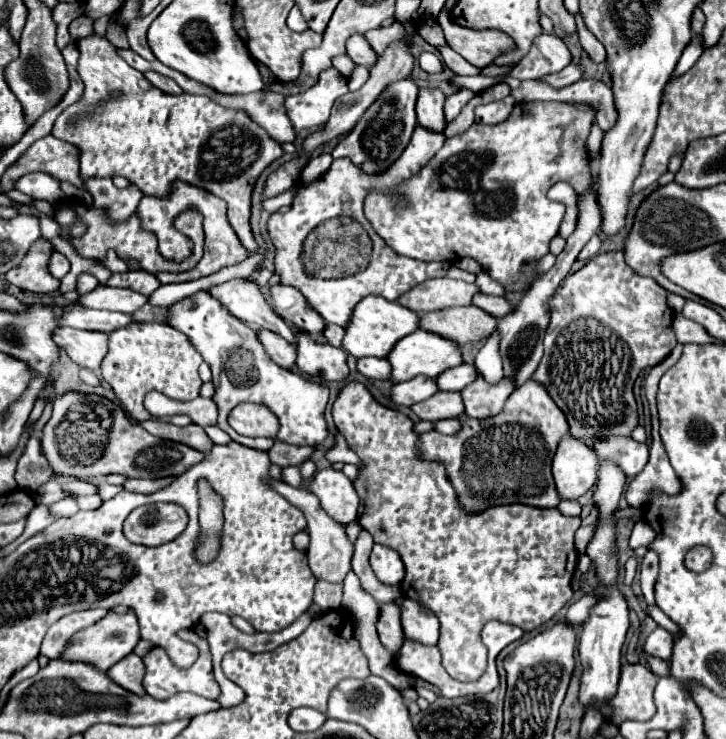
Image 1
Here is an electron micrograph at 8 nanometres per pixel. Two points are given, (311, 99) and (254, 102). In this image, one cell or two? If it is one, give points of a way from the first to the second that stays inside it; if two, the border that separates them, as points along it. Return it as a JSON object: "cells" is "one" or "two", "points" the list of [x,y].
{"cells":"two","points":[[286,98],[284,102],[286,116],[288,117],[290,124],[293,125],[293,129],[296,132]]}

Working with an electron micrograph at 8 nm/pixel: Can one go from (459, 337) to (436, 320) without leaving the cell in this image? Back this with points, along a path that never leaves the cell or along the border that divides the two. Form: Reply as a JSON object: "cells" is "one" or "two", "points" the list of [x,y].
{"cells":"one","points":[[447,328]]}

